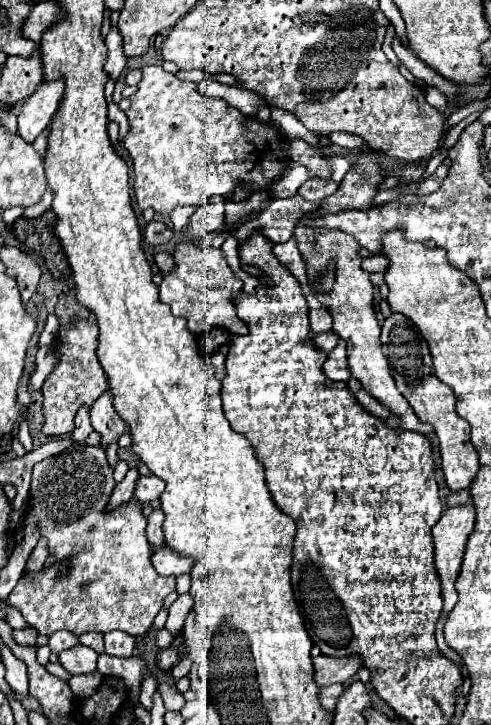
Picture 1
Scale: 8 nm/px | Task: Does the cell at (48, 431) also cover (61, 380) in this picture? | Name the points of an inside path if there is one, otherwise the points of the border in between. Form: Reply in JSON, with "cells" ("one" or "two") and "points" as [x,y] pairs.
{"cells":"one","points":[[49,430],[47,410],[52,396],[57,392]]}

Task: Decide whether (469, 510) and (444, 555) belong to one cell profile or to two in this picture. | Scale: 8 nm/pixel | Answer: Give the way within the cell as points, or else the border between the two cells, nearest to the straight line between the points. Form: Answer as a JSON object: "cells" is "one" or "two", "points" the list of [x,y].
{"cells":"one","points":[[458,531]]}

